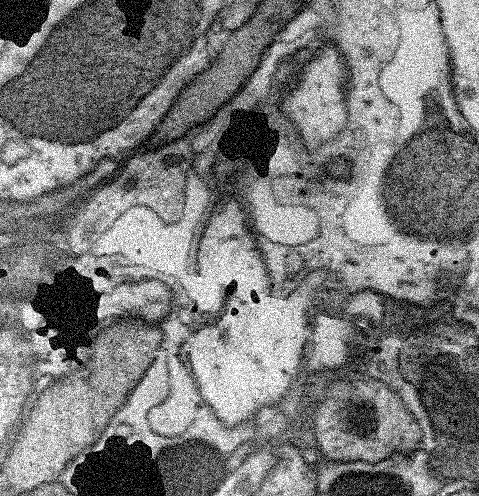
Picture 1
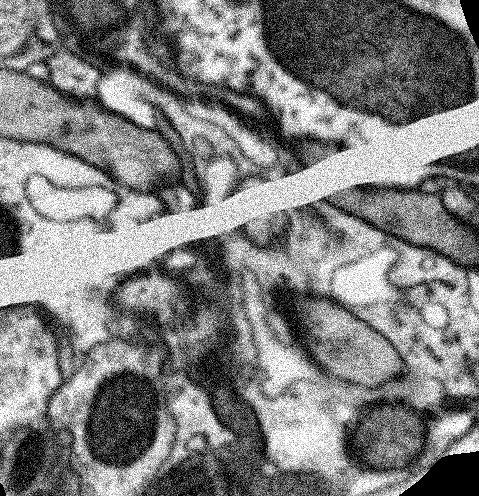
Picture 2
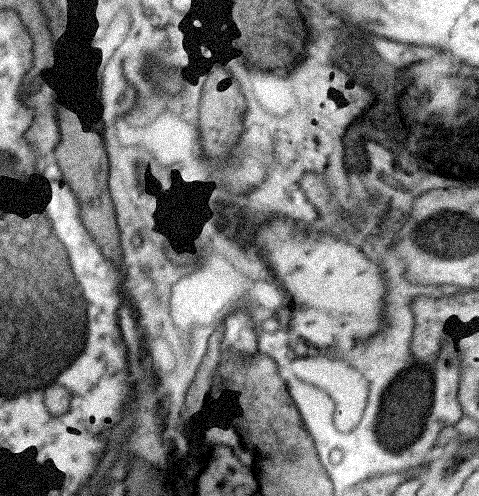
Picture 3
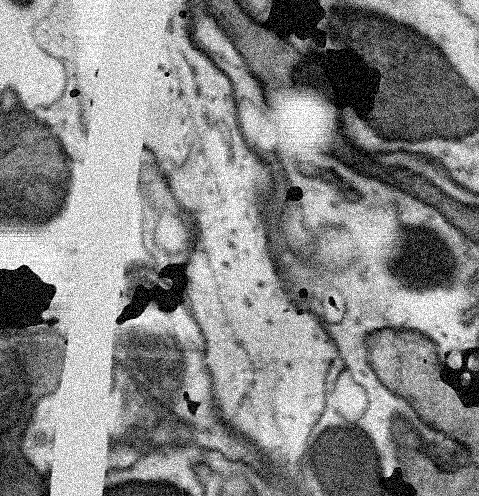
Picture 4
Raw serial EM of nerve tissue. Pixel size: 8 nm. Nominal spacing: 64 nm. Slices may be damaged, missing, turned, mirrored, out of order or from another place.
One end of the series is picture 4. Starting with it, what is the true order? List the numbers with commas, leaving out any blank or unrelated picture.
4, 1, 3, 2

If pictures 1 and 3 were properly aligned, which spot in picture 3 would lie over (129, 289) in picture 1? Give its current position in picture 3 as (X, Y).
(212, 370)

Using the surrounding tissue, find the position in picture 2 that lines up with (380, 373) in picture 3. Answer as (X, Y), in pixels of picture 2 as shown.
(42, 233)

